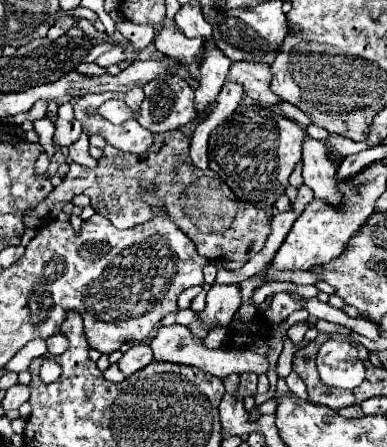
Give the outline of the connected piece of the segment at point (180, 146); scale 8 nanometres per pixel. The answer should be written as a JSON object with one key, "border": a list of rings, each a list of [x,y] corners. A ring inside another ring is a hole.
{"border":[[[183,131],[159,133],[149,151],[141,155],[123,153],[111,145],[105,145],[103,155],[95,169],[71,163],[67,177],[59,187],[55,187],[45,201],[25,215],[25,227],[41,229],[43,225],[57,219],[63,205],[67,205],[73,195],[83,193],[99,215],[107,217],[117,229],[129,229],[141,225],[153,217],[155,209],[149,209],[141,201],[141,189],[149,183],[157,187],[157,197],[165,203],[165,213],[177,223],[177,227],[189,235],[195,243],[197,253],[209,259],[217,269],[239,269],[255,253],[259,253],[271,231],[271,219],[261,211],[259,205],[249,205],[247,201],[235,199],[233,191],[213,173],[211,169],[197,169],[189,157],[191,137]]]}

